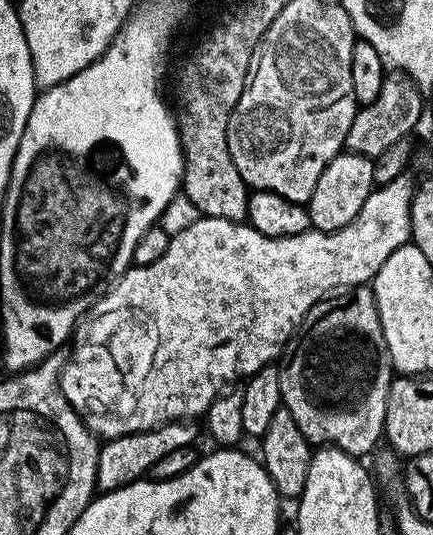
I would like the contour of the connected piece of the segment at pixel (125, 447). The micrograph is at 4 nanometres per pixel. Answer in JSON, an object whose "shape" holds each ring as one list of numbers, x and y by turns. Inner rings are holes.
{"shape":[[172,420,168,424,158,424,145,432,135,432,129,436,119,436,104,440,98,454,96,486,101,493,113,492,122,486,130,486,135,480,143,480,149,475,154,462,159,462,165,454,173,450,191,448,197,442,195,423,186,420]]}

